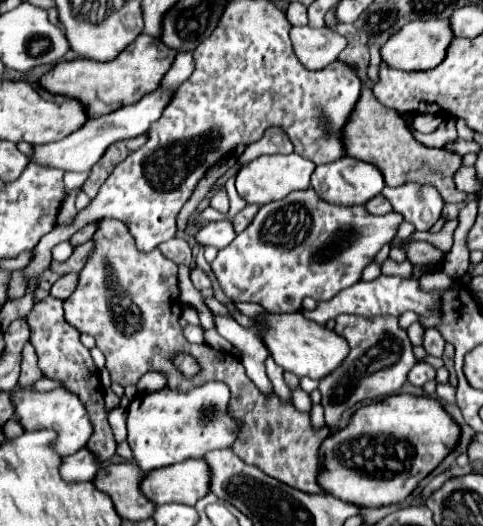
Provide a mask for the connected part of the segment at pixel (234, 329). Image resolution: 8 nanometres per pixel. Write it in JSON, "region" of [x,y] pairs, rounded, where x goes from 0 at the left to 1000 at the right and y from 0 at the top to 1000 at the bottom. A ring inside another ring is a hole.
{"region":[[[443,601],[443,620],[455,639],[464,639],[480,658],[501,669],[497,688],[509,700],[509,711],[547,749],[563,749],[563,726],[551,715],[547,684],[555,681],[555,665],[538,643],[538,620],[501,624],[484,605]]]}

